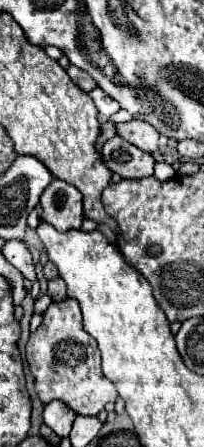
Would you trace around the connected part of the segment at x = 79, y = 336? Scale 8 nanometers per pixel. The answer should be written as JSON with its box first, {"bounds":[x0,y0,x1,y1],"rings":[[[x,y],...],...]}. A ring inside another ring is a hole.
{"bounds":[27,298,117,416],"rings":[[[73,298],[53,302],[47,308],[41,326],[31,332],[27,342],[27,362],[35,376],[35,390],[43,404],[63,400],[81,416],[97,416],[107,402],[115,402],[117,398],[115,386],[103,376],[97,342],[83,330],[81,308]]]}

